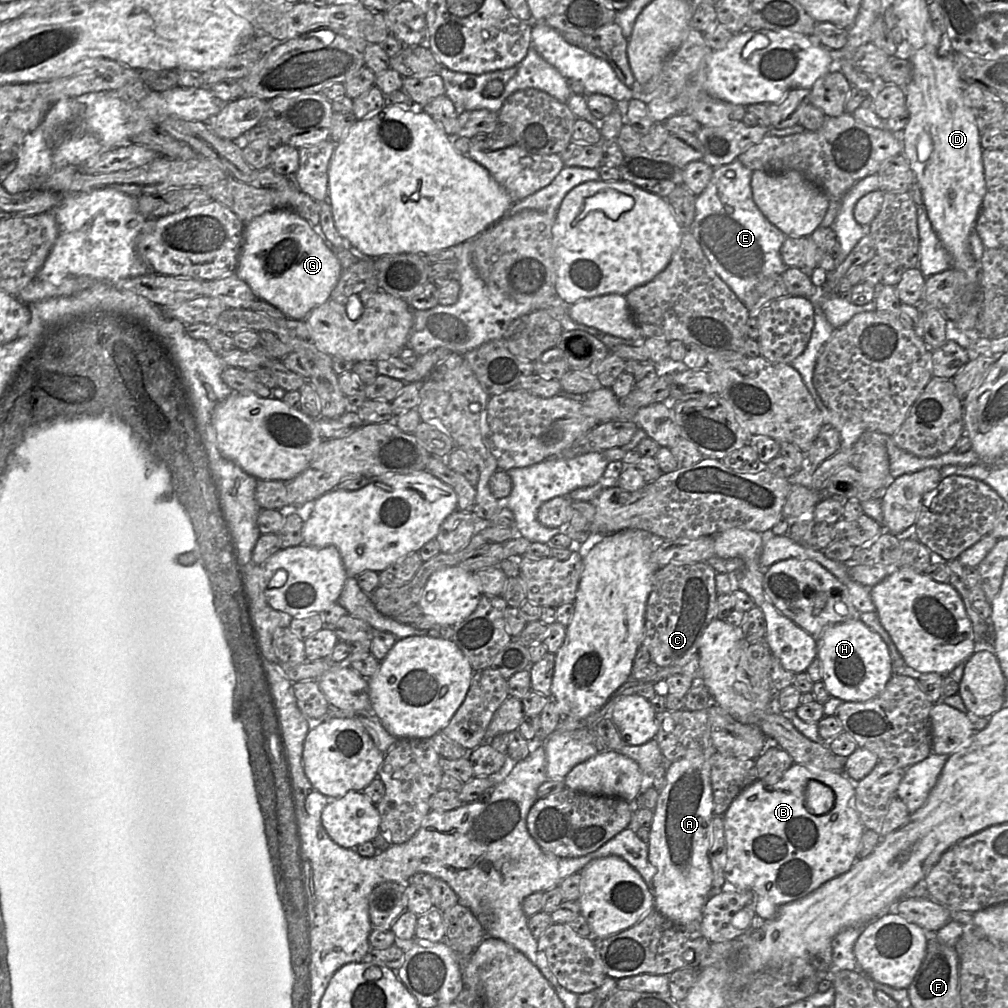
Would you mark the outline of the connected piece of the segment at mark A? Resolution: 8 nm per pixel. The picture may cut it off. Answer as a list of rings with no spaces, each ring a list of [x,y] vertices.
[[[699,755],[667,764],[666,783],[659,792],[649,828],[648,860],[655,869],[654,909],[678,924],[701,918],[713,888],[708,858],[714,817],[709,758]]]

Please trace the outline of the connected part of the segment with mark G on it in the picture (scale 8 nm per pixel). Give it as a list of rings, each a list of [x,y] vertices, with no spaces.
[[[280,209],[274,210],[271,212],[265,212],[264,214],[255,217],[251,221],[247,222],[244,227],[243,233],[243,242],[242,248],[238,259],[237,268],[235,270],[235,274],[241,280],[246,282],[257,299],[264,300],[273,306],[280,309],[287,318],[295,319],[295,320],[302,320],[306,319],[306,317],[310,314],[310,312],[320,306],[321,304],[325,303],[331,295],[331,292],[336,287],[340,276],[342,273],[342,266],[336,255],[334,254],[331,246],[315,231],[312,225],[305,220],[304,218],[300,217],[297,213],[290,209]]]

